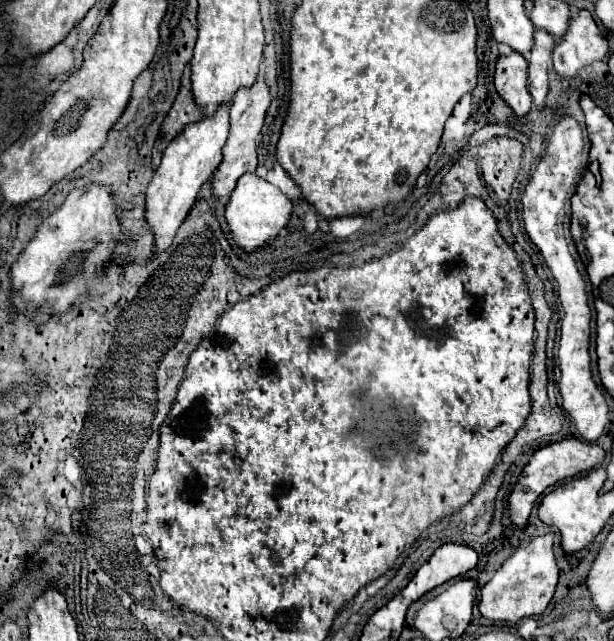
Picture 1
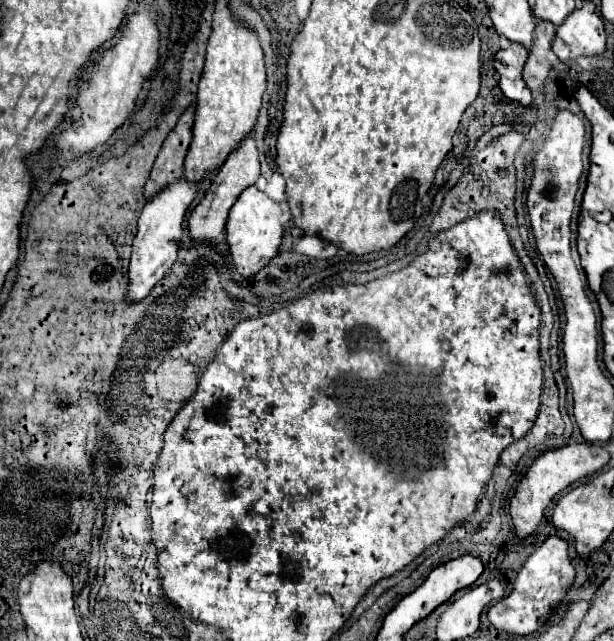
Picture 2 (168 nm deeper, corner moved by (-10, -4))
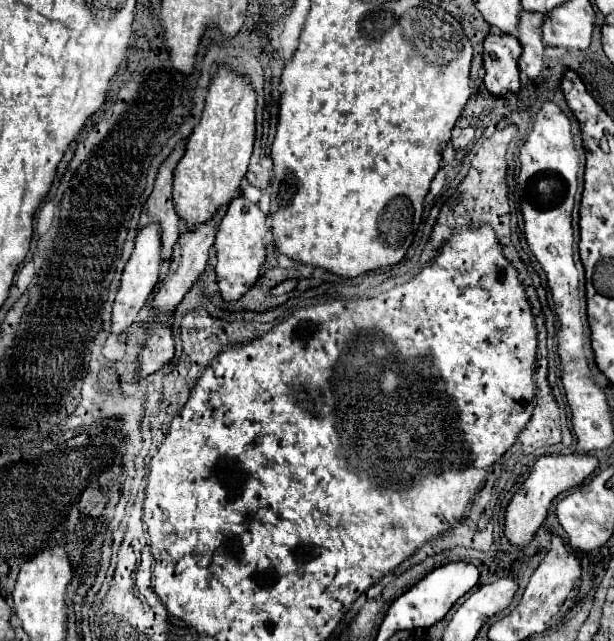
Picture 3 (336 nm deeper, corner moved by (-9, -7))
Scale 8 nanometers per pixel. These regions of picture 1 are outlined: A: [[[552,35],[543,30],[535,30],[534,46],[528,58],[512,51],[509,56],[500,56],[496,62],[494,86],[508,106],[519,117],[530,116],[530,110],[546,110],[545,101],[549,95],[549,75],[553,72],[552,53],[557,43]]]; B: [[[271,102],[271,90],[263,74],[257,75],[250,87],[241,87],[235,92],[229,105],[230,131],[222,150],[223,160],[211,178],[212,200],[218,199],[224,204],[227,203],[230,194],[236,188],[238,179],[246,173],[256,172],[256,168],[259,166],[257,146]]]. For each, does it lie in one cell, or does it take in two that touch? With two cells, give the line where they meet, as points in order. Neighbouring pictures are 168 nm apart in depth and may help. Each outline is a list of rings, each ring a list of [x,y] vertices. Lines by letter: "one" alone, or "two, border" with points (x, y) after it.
A: two, border (528, 58), (526, 82), (534, 108)
B: one

